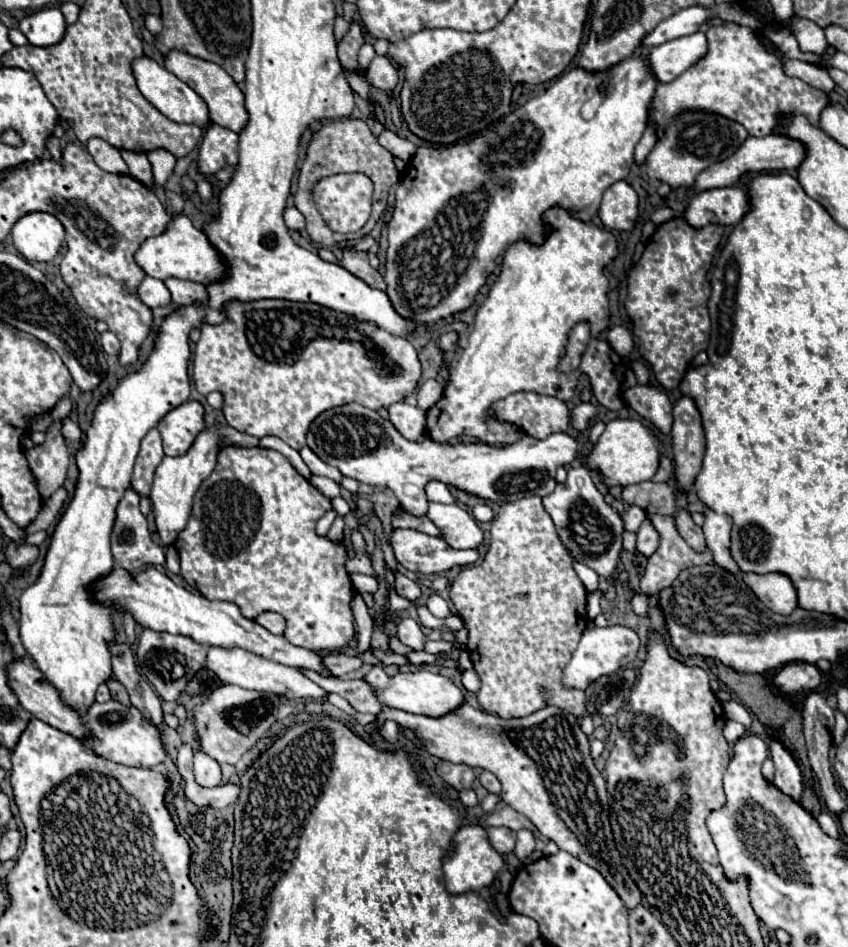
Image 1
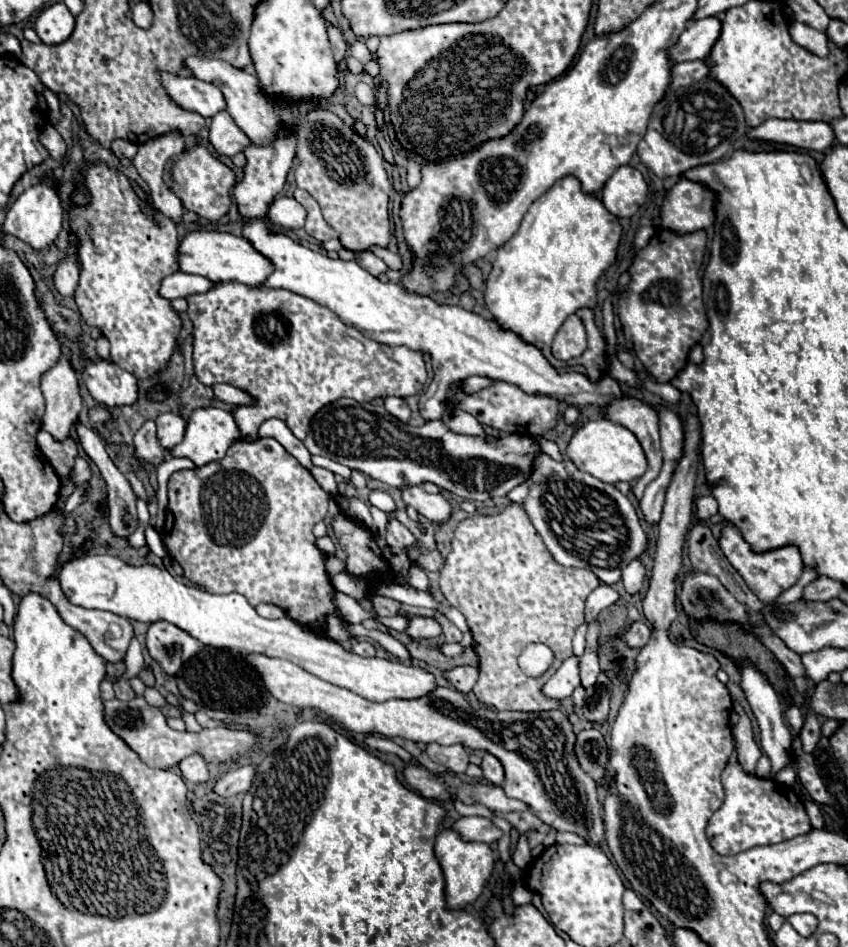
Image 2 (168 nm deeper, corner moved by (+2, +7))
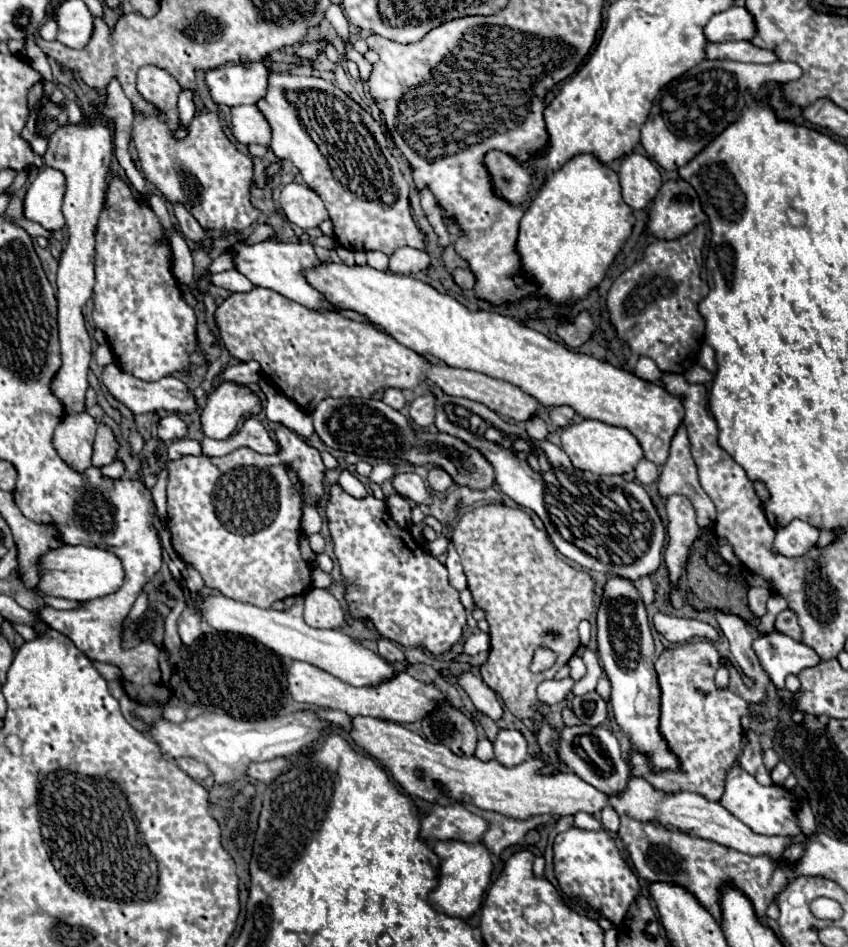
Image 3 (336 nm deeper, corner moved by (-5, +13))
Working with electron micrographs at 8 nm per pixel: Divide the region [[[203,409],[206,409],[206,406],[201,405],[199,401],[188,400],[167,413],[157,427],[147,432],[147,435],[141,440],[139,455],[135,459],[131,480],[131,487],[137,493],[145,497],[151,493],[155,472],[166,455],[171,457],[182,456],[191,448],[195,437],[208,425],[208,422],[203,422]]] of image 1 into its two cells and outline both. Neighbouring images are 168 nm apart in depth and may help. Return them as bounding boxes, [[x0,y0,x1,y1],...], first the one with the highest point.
[[157,400,208,457],[131,427,166,497]]

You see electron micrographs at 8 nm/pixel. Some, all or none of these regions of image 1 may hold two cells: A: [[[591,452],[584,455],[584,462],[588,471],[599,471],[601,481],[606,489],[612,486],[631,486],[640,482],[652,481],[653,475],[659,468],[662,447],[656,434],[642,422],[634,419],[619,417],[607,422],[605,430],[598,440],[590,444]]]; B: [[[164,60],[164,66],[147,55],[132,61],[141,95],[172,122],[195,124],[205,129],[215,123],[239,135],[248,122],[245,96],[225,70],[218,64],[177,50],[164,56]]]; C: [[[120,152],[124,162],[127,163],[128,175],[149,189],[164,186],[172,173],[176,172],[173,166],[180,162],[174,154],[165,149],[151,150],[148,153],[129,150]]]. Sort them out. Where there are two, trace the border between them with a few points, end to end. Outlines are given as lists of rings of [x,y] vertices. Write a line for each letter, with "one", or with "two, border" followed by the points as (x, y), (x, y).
A: one
B: two, border (163, 66), (182, 79), (203, 99), (206, 103), (211, 122)
C: two, border (147, 153), (146, 157), (151, 164), (153, 185), (155, 187)

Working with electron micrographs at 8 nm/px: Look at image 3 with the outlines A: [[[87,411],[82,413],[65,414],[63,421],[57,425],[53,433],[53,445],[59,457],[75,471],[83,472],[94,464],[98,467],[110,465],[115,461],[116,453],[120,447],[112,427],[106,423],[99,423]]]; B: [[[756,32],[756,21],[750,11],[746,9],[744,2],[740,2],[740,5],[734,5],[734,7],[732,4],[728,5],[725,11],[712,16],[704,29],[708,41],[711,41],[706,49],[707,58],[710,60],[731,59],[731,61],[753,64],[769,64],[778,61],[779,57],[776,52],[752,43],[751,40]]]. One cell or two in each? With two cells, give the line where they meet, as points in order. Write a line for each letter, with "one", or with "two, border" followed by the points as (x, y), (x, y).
A: two, border (98, 425), (90, 459), (93, 463)
B: two, border (750, 40), (739, 39), (710, 42)

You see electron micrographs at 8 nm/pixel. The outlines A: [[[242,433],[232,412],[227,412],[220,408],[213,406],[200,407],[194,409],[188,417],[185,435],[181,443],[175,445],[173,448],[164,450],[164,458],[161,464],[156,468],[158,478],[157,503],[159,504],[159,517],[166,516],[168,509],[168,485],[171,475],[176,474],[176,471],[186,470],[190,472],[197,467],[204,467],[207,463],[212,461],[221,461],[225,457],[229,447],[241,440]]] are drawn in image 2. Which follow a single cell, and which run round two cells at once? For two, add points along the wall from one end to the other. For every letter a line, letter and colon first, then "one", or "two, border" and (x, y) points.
A: two, border (168, 449), (173, 457), (186, 457), (194, 467)

